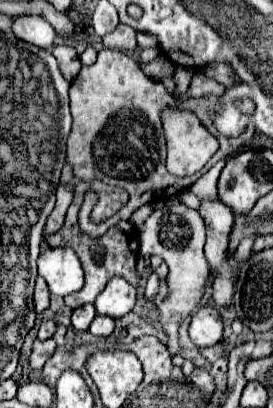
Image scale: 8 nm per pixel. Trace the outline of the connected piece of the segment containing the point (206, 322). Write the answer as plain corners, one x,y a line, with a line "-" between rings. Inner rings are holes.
201,306
189,324
189,338
195,346
215,346
223,334
223,320
215,306

